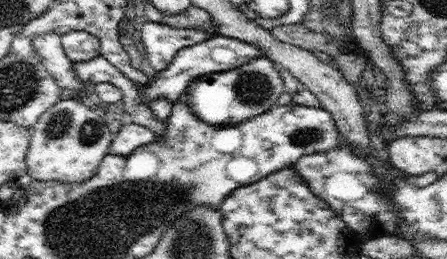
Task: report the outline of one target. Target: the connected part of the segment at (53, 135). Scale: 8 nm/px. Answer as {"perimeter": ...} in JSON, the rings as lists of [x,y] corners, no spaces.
{"perimeter":[[[80,98],[63,99],[41,114],[39,121],[31,127],[31,139],[27,150],[27,174],[43,182],[85,183],[90,181],[107,155],[114,135],[109,131],[100,110],[93,110],[82,103]]]}

